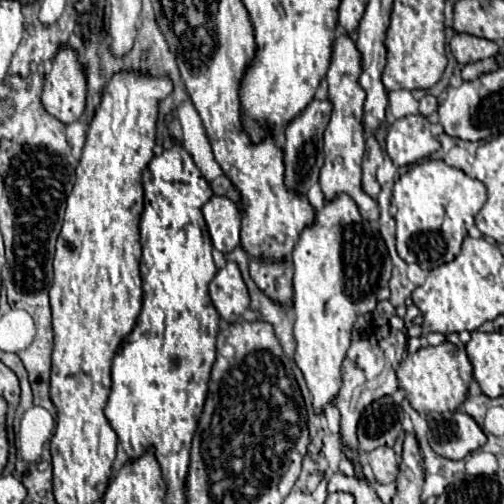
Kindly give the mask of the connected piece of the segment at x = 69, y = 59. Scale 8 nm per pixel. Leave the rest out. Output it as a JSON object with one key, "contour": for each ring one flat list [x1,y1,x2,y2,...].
{"contour":[[58,48,54,66,44,80,42,104,62,124,72,124,84,114,86,68,78,60,78,52,74,48]]}

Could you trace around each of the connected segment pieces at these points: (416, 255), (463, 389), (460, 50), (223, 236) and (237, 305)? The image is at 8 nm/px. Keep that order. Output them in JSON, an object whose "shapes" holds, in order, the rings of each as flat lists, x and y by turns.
{"shapes":[[[424,160,412,164,408,172,404,172,394,188,392,188,392,202,396,204,396,250,402,260,408,264,418,264,424,270,432,270,440,264,450,262,458,256,464,236,467,236,466,222,474,222,474,217,486,202,486,190,482,182,466,176,462,170,448,166,444,160]],[[450,342,440,346,426,346,414,354,408,354,396,370,400,388,404,388,410,406,420,414,430,412,452,412,456,410,468,392,472,380,472,366,464,348,458,348]],[[454,34,450,40,450,50,460,64,470,64,494,56,498,52,498,44,470,34]],[[212,196,202,208,204,220,214,248,222,254,232,252,240,244,240,212,226,196]],[[228,262,222,270,218,270,210,282,210,296,224,322,232,324,240,320,242,312,248,308,248,290,236,262]]]}

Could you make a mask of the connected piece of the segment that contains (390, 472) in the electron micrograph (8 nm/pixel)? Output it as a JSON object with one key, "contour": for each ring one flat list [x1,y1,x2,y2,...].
{"contour":[[388,446,374,448,372,452,368,452,368,462,374,472,374,478,380,484,388,484,398,478,398,462,396,462,396,454,392,448]]}

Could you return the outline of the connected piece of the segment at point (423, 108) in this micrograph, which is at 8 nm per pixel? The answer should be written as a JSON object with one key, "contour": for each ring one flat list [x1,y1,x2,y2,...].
{"contour":[[426,94,426,96,420,100,420,114,422,114,422,116,430,116,430,114,436,112,436,106,438,106,436,96]]}

